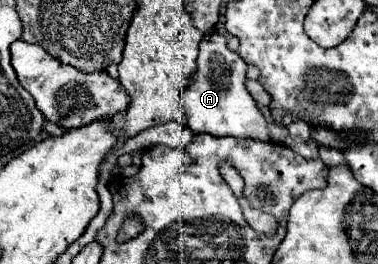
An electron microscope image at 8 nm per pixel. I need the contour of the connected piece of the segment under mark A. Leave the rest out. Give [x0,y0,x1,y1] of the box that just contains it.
[182,33,270,141]

